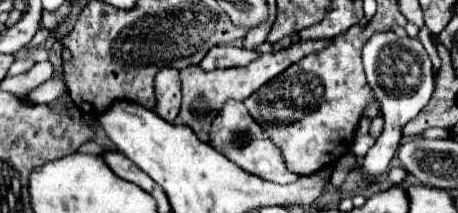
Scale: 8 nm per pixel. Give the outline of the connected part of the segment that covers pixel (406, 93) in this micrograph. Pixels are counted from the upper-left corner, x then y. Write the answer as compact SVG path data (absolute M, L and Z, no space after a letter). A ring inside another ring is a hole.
M393 32L375 34L363 48L363 66L365 74L369 76L369 86L377 94L381 104L381 114L385 118L383 134L377 138L375 146L369 148L365 158L361 158L359 170L367 180L379 180L387 170L397 154L401 142L401 126L413 120L421 108L429 102L433 92L433 64L417 38L399 38Z

